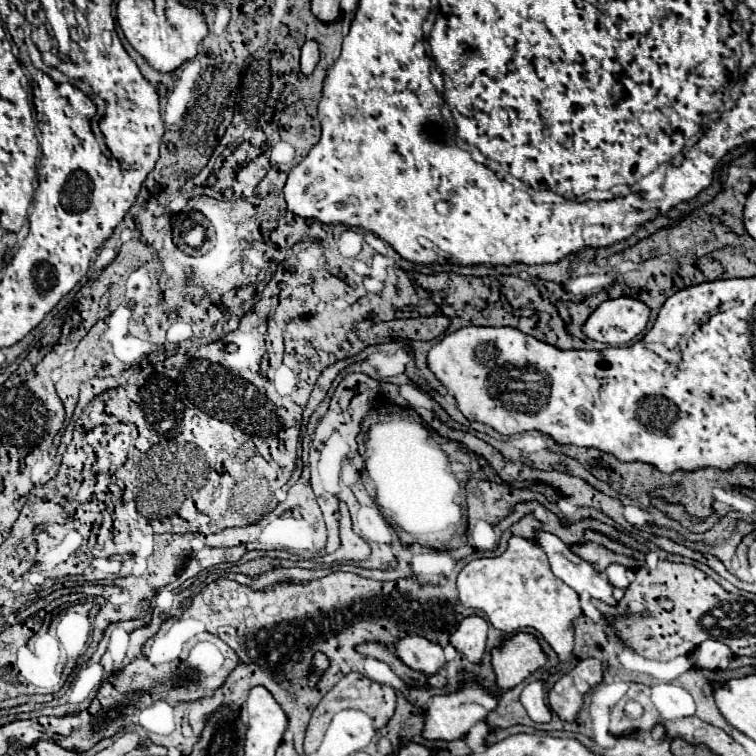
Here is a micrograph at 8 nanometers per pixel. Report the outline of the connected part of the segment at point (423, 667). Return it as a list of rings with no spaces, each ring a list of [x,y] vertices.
[[[419,635],[399,639],[399,643],[395,643],[395,651],[409,669],[423,675],[435,675],[445,665],[443,649],[437,643],[427,643],[427,639]]]

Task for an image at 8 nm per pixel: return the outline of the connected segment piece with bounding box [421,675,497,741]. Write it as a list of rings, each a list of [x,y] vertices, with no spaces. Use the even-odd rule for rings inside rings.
[[[465,675],[465,683],[457,693],[451,695],[435,695],[427,713],[425,713],[425,727],[421,737],[427,741],[455,741],[465,737],[465,733],[477,723],[487,717],[489,711],[497,707],[497,697],[487,693],[479,683],[475,683],[473,675]]]

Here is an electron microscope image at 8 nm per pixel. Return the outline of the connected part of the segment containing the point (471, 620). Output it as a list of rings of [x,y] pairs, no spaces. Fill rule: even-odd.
[[[471,615],[467,619],[463,619],[463,623],[459,625],[459,629],[451,635],[451,645],[463,653],[471,663],[481,663],[485,647],[487,647],[487,621],[483,617]]]

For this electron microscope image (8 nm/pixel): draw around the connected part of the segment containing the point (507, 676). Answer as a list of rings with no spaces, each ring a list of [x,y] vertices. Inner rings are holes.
[[[519,631],[507,637],[499,649],[491,651],[491,661],[497,675],[497,685],[501,689],[511,689],[543,667],[547,657],[533,635]]]

